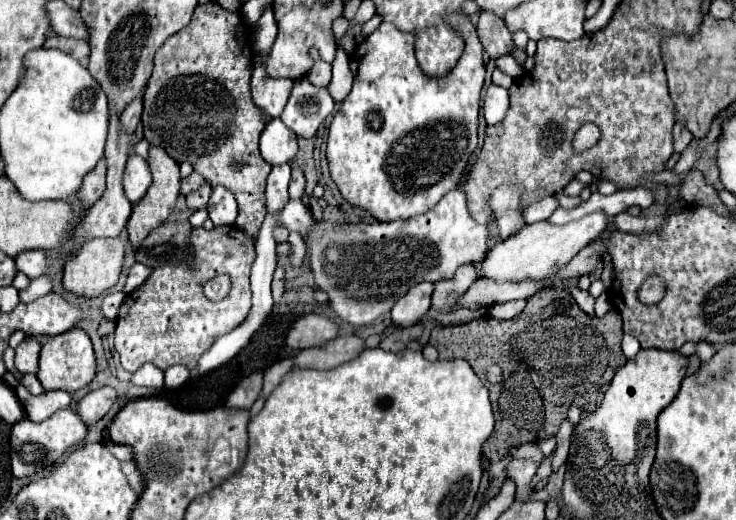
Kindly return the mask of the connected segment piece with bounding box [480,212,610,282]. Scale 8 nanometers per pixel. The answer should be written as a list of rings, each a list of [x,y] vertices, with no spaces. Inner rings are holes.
[[[594,212],[594,214],[588,214],[580,220],[572,220],[562,226],[554,226],[548,222],[526,224],[516,236],[510,236],[504,242],[498,242],[496,246],[490,248],[490,252],[486,254],[486,258],[480,266],[480,274],[484,278],[512,280],[512,282],[520,282],[526,278],[542,280],[546,276],[552,276],[556,272],[554,268],[562,268],[582,248],[600,240],[600,236],[604,234],[604,230],[608,226],[608,220],[610,218],[604,216],[604,212]]]

